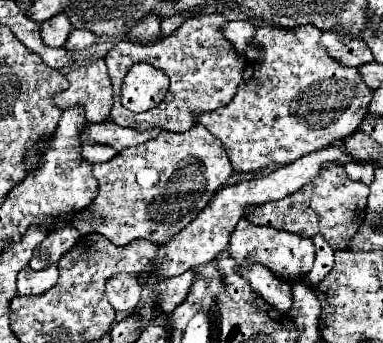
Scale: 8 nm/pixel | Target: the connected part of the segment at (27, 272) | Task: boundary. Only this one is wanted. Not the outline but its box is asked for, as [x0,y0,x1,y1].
[17,265,57,295]

